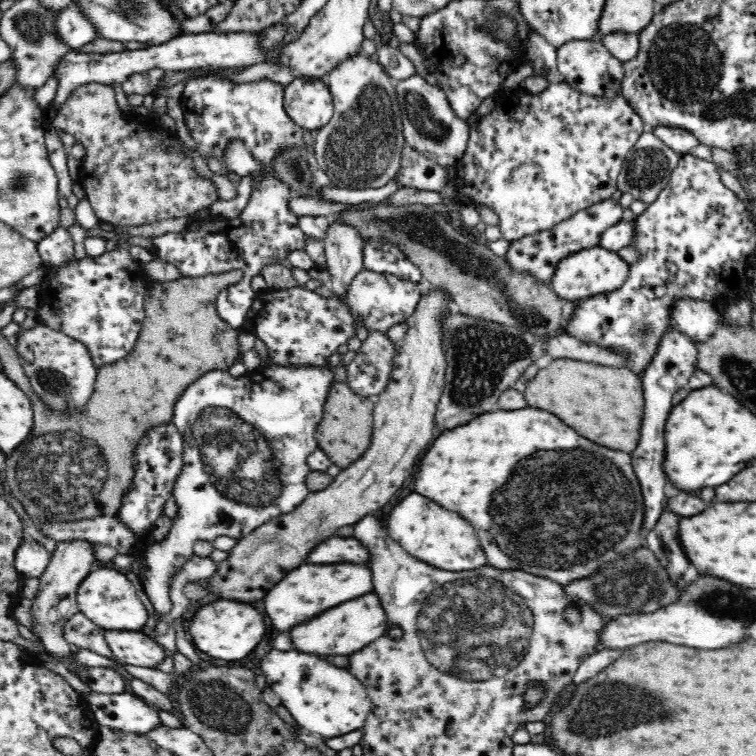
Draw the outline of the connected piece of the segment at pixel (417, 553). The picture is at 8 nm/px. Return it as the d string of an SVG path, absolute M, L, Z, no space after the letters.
M416 492L402 498L390 510L387 527L391 538L410 556L418 558L423 563L431 564L432 567L450 572L462 572L474 570L474 568L480 568L486 564L484 552L478 544L472 524L468 524L456 512L450 512L450 510L438 506L432 500L428 500Z

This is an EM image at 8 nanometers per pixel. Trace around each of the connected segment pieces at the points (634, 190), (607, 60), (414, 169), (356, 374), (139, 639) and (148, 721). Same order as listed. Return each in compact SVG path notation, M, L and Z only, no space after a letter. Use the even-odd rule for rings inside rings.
M644 130L624 160L618 176L617 189L623 194L631 194L633 199L641 200L644 204L652 204L668 185L670 174L681 158L680 153L666 146L652 131Z
M571 40L557 48L557 69L574 90L588 96L599 96L612 100L620 96L620 84L624 76L624 63L618 60L602 42L590 40Z
M406 144L402 152L400 169L394 178L401 184L401 188L439 192L448 182L445 175L442 166L426 159Z
M370 331L347 366L347 381L352 391L375 398L390 382L393 358L398 345L384 331Z
M103 630L105 640L116 659L125 664L158 669L169 653L140 631Z
M91 692L89 696L83 695L83 698L98 724L104 727L144 735L156 726L162 726L159 710L135 695L126 692L118 695Z

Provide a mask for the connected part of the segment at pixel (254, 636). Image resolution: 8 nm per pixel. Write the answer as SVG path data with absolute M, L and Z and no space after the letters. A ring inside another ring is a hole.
M215 600L200 606L188 628L189 640L200 655L225 660L228 663L246 659L246 656L254 652L254 648L262 642L264 634L266 624L262 612L258 612L250 603L236 600Z

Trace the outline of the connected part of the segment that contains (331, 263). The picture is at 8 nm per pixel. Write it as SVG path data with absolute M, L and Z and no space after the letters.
M334 222L323 238L326 270L331 274L329 285L336 297L346 297L354 276L364 269L364 239L360 233L350 225Z

